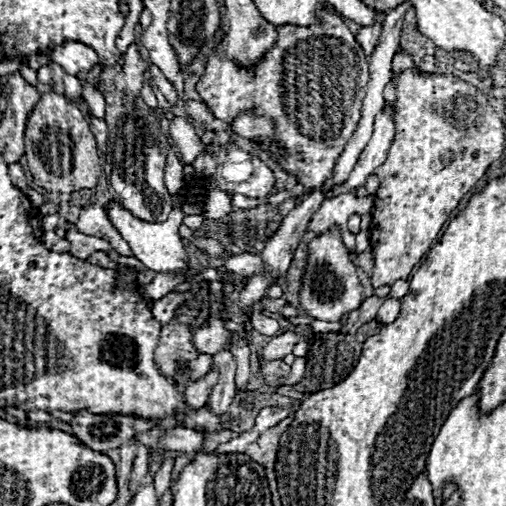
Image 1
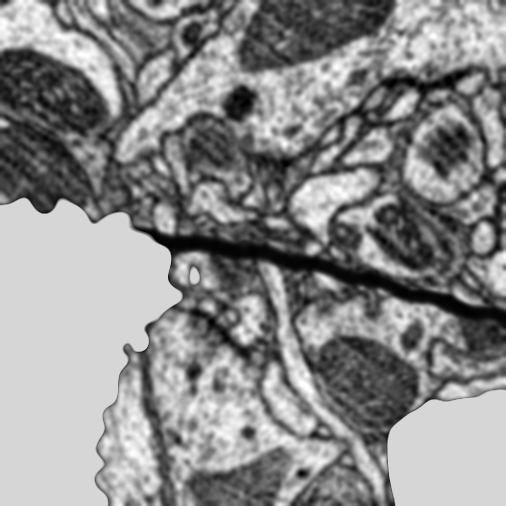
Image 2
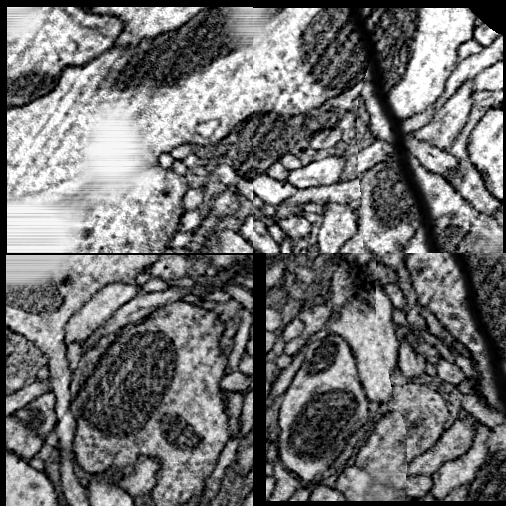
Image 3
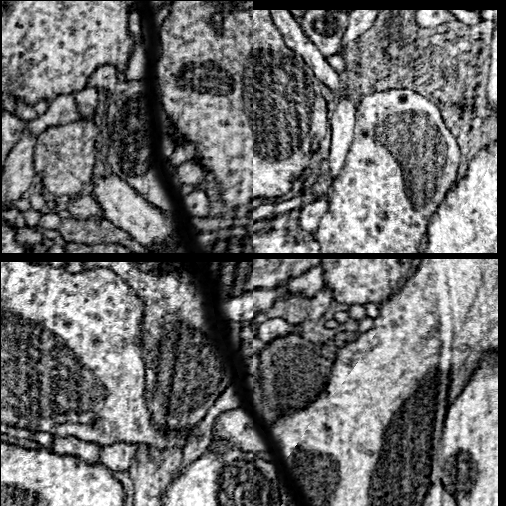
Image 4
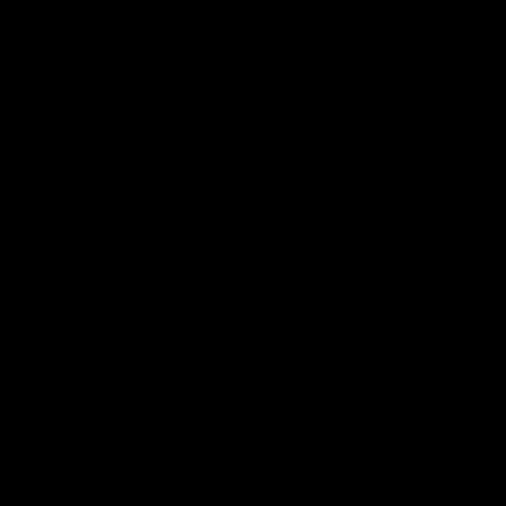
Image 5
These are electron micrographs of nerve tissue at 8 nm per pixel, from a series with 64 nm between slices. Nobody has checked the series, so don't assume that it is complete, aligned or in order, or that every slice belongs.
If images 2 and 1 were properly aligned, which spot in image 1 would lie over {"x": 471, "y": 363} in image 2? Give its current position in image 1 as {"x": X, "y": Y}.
{"x": 235, "y": 11}

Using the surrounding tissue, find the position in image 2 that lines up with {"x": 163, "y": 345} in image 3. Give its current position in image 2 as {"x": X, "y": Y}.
{"x": 337, "y": 346}

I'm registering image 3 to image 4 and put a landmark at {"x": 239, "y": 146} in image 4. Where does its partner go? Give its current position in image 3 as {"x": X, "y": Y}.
{"x": 197, "y": 359}

